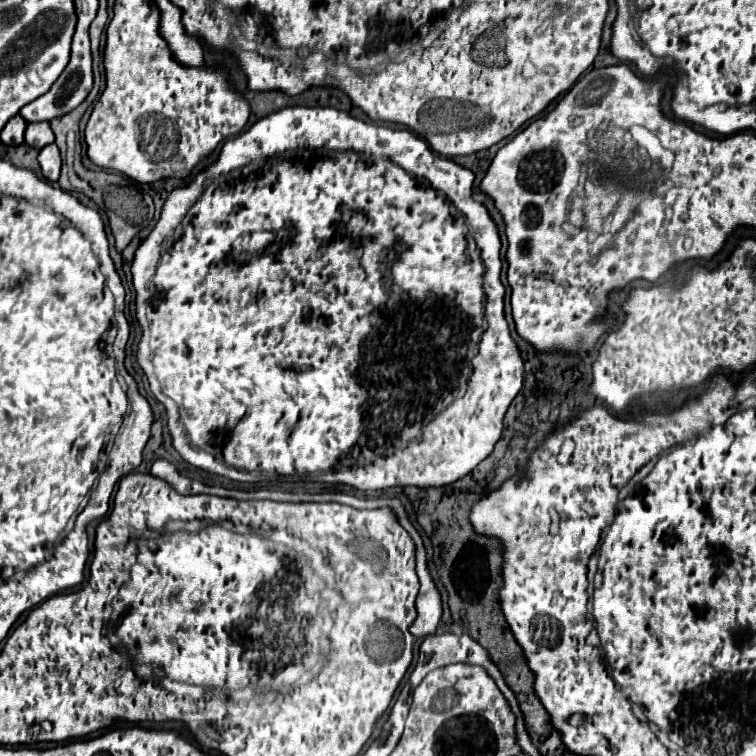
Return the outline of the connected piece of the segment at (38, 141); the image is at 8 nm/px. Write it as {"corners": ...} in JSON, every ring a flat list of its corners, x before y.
{"corners":[[40,121,40,123,28,123,26,127,26,135,24,135,24,143,34,147,34,149,42,149,50,143,54,143,54,131,50,127,48,121]]}

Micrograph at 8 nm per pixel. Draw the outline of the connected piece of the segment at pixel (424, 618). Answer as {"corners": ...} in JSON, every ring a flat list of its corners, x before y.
{"corners":[[416,555,416,571,420,577,420,593,416,599,418,617,412,623,412,633,416,637,426,637,436,633,438,629,438,623,442,617,442,597,428,571,426,555]]}

